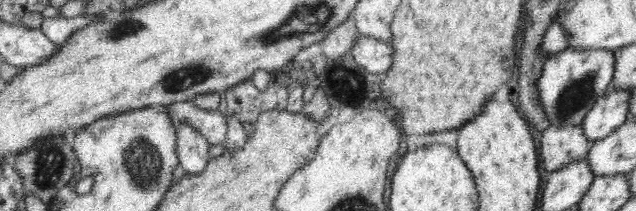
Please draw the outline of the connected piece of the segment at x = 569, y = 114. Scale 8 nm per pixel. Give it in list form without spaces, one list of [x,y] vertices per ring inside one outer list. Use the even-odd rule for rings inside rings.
[[[567,49],[546,59],[537,78],[539,101],[553,126],[577,126],[593,104],[610,89],[614,72],[614,51]]]

